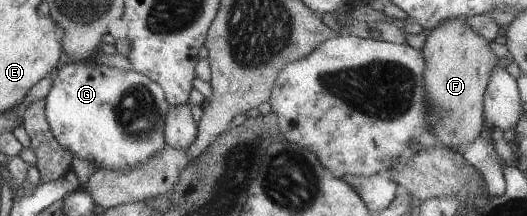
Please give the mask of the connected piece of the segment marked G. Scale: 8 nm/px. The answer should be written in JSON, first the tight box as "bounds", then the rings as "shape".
{"bounds":[45,62,170,169],"shape":[[[83,62],[72,63],[55,71],[51,91],[45,100],[47,120],[57,142],[69,150],[74,159],[85,158],[95,162],[97,169],[133,168],[167,147],[163,140],[163,126],[170,105],[166,102],[163,88],[137,71]]]}

